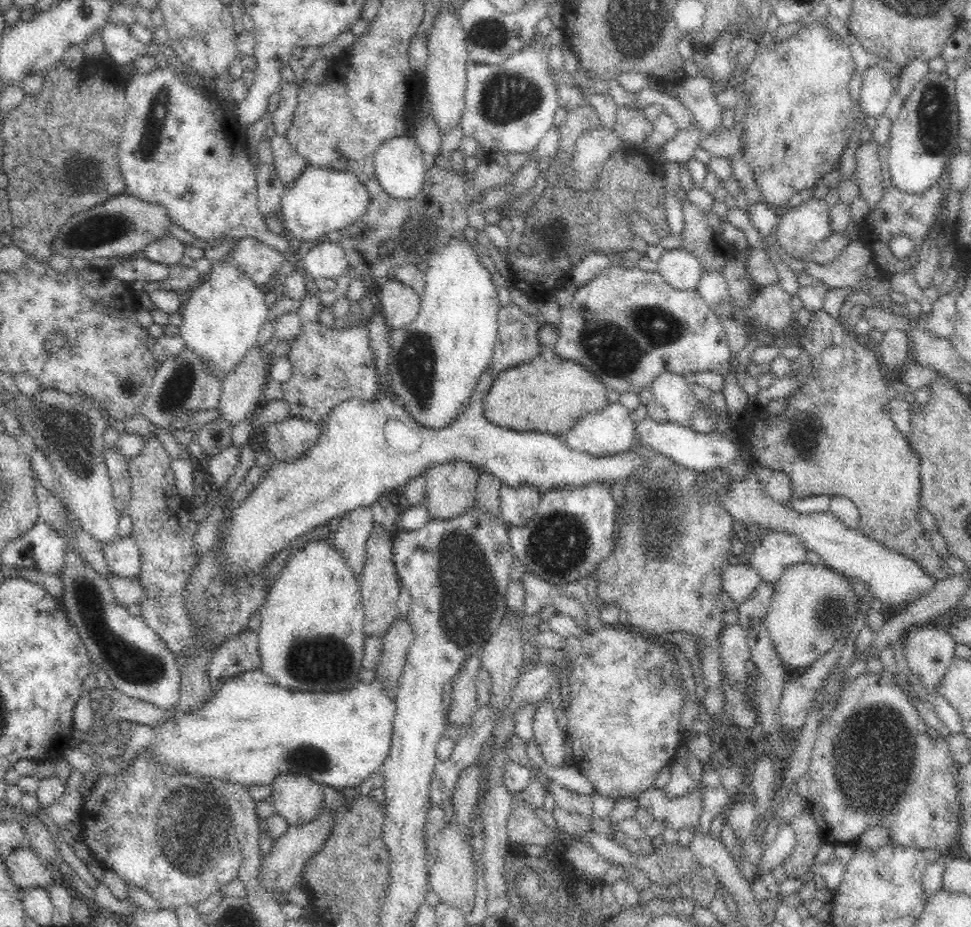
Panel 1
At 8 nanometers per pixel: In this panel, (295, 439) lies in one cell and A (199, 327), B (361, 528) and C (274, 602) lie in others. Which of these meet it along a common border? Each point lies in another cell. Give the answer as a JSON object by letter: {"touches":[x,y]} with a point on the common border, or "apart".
{"A":"apart","B":"apart","C":"apart"}

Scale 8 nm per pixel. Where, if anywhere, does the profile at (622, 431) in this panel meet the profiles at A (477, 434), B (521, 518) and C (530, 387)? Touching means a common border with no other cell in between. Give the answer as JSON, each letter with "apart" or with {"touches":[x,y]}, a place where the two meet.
{"A":{"touches":[588,453]},"B":"apart","C":{"touches":[586,415]}}

